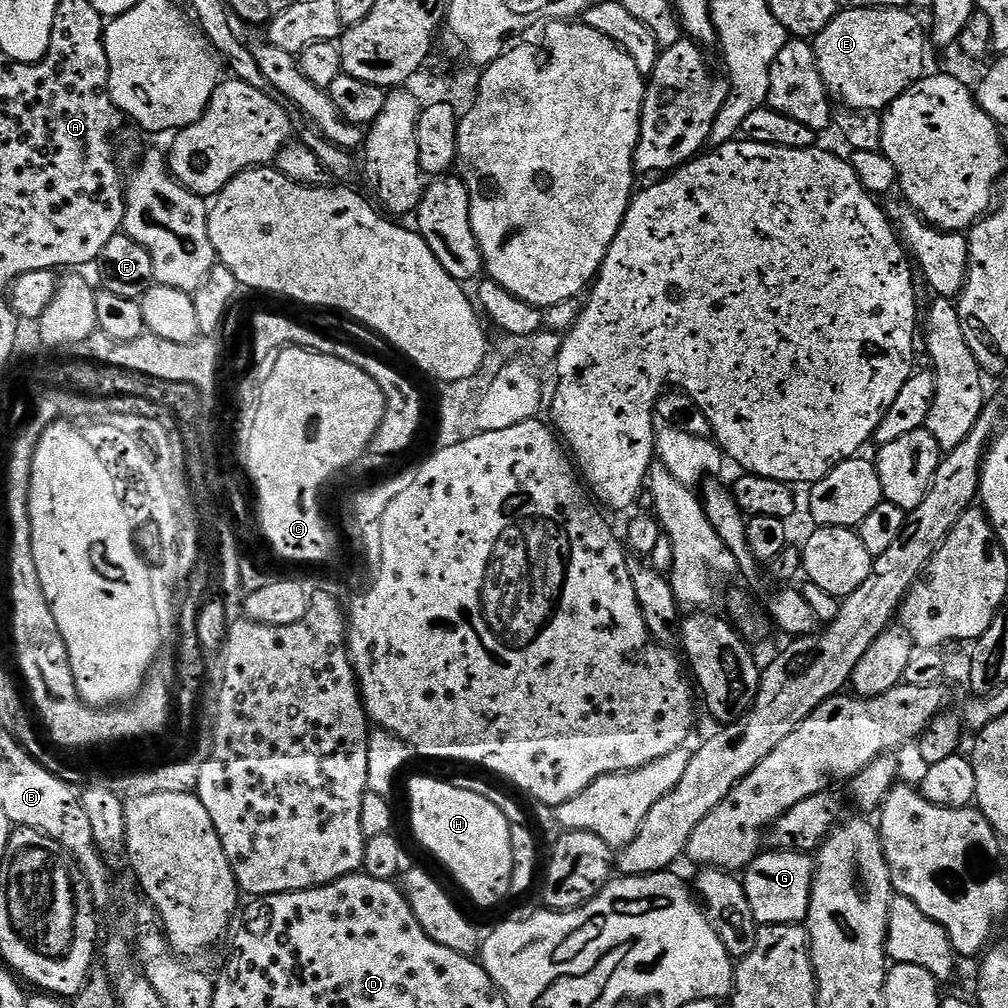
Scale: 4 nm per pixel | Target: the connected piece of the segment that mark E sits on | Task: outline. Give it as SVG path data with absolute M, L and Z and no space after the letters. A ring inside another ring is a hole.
M845 8L814 38L824 84L845 109L883 113L925 75L926 28L911 14L904 8Z

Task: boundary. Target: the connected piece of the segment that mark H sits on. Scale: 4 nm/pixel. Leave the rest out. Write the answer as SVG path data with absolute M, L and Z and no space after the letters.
M416 776L408 784L408 808L412 811L412 832L416 840L432 856L437 856L444 863L444 868L460 883L460 888L476 904L484 908L492 908L503 896L509 895L508 887L514 866L514 854L510 842L512 825L508 823L506 814L494 806L494 802L486 802L482 794L474 794L462 789L455 782L435 780L432 776Z

